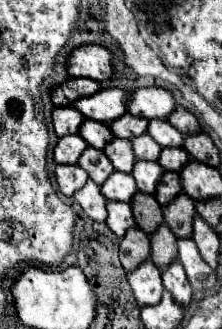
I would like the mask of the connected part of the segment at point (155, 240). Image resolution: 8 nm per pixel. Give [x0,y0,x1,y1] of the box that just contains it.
[150,224,178,270]

